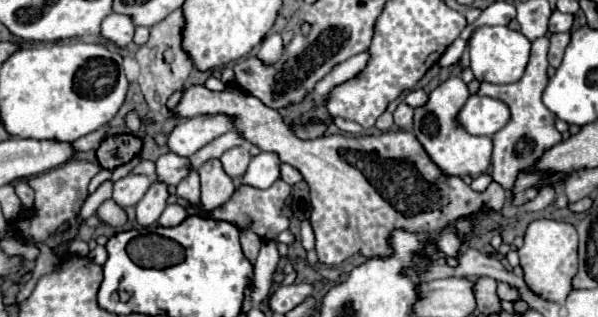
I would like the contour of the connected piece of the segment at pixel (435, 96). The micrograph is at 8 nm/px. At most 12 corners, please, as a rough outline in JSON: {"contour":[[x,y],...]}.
{"contour":[[441,83],[415,109],[413,133],[443,175],[477,177],[491,139],[455,125],[469,89]]}

